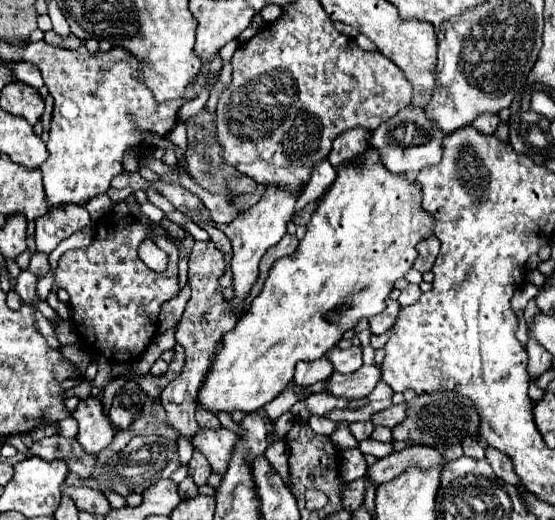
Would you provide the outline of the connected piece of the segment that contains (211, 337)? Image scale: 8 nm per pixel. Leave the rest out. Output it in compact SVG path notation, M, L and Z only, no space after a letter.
M196 241L192 255L190 255L190 269L188 269L188 283L192 287L192 297L184 309L184 315L178 323L176 341L186 349L186 365L178 379L174 379L160 395L160 401L166 409L166 425L170 425L178 435L192 439L198 431L198 423L194 419L196 413L196 395L198 387L206 377L206 371L212 363L212 355L218 351L222 335L232 331L236 325L234 309L224 299L222 287L218 279L224 273L224 255L214 247L212 241Z

